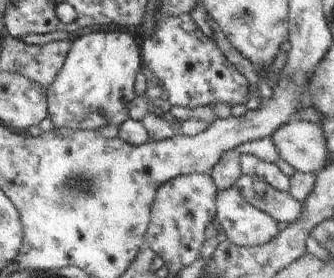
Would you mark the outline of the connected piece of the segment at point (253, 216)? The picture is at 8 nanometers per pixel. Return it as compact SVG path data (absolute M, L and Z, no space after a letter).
M218 192L215 216L221 235L237 246L264 245L280 233L277 221L253 208L239 192Z

